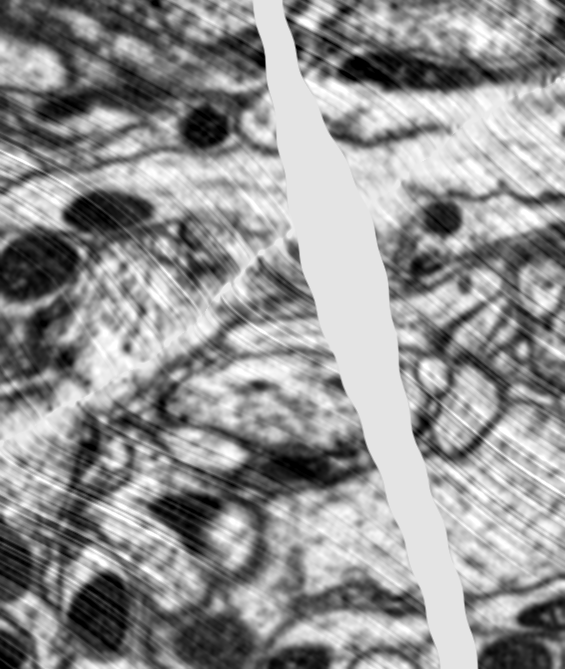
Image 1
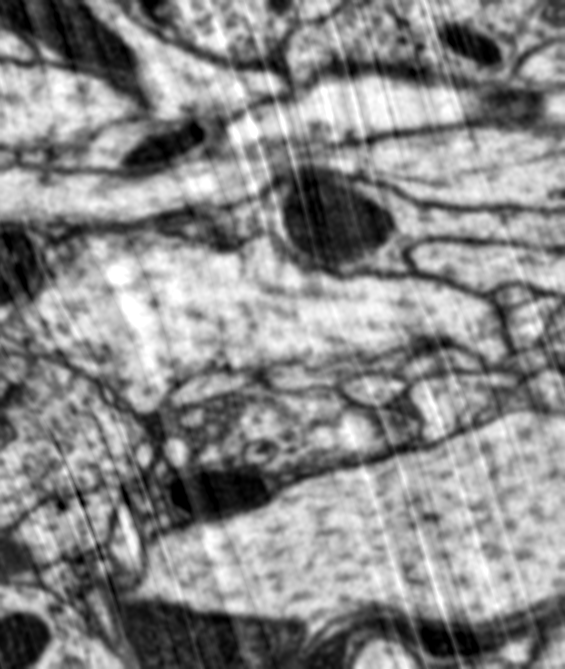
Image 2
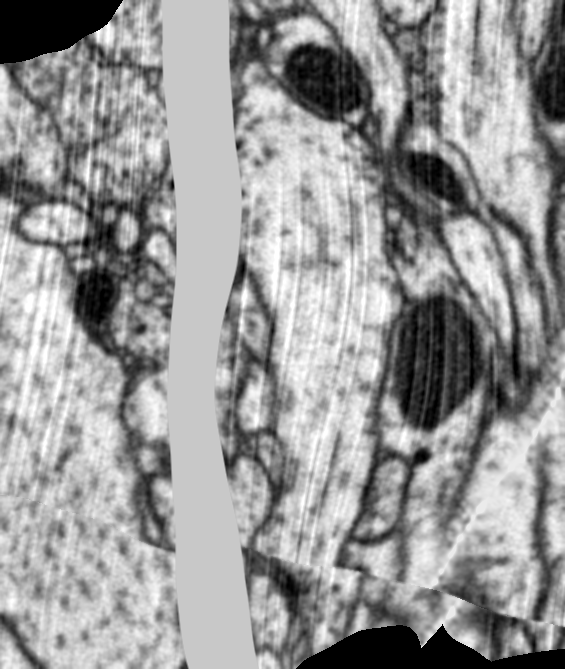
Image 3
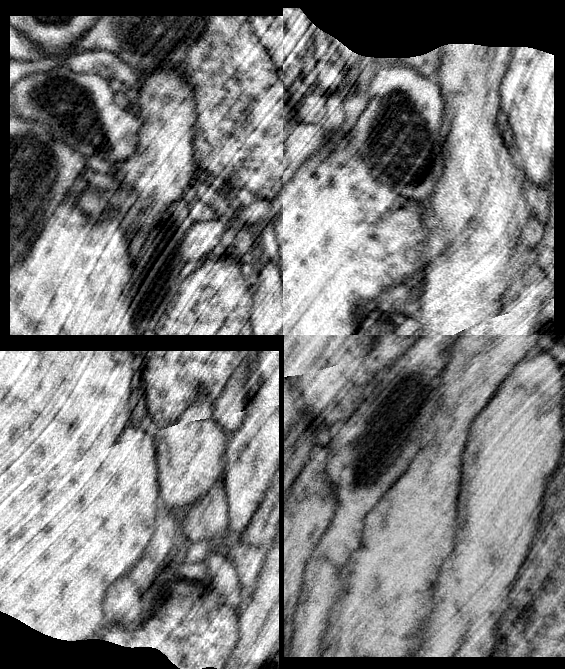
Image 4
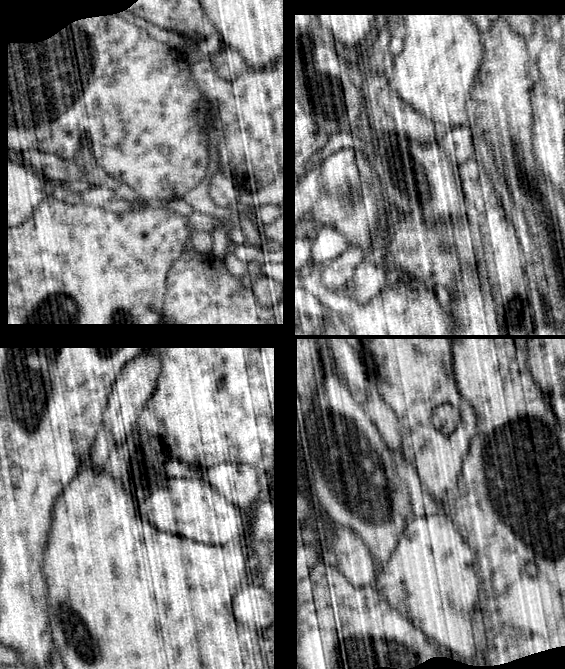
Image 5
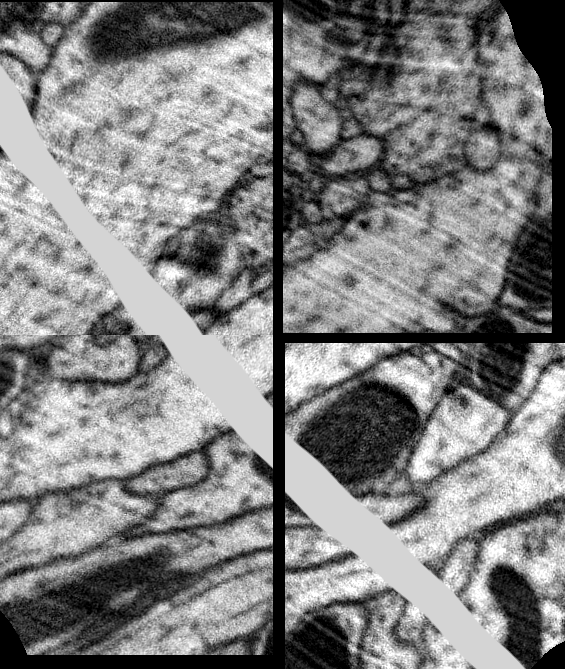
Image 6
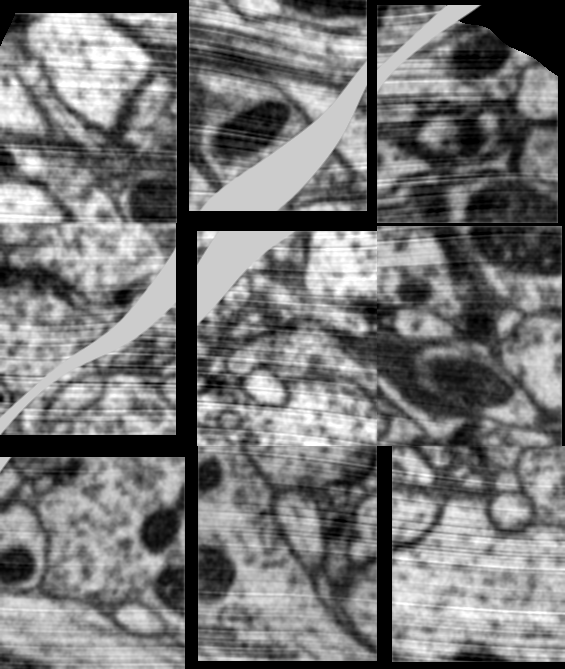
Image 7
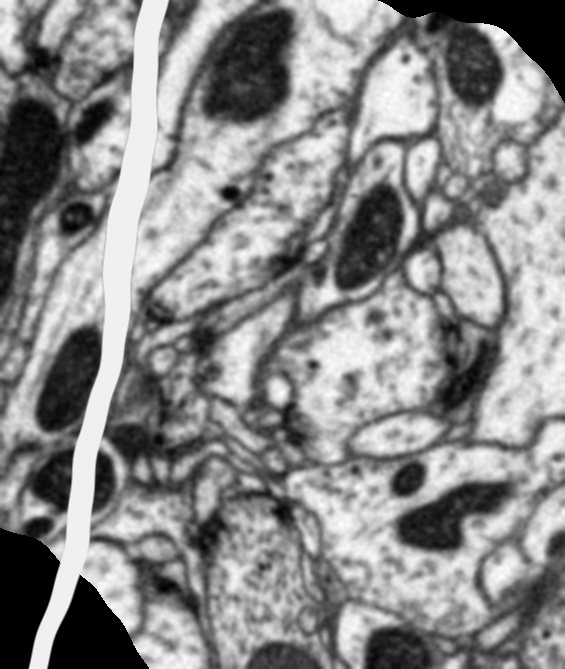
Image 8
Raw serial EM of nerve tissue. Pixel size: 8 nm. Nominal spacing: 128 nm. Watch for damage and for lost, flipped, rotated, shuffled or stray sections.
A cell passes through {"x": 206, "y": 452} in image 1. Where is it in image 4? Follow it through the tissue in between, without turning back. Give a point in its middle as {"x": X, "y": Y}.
{"x": 199, "y": 240}

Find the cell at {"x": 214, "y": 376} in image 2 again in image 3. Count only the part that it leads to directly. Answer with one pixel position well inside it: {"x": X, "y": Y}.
{"x": 156, "y": 247}

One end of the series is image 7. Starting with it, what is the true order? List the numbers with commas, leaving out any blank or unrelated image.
7, 5, 8, 1, 4, 2, 3, 6

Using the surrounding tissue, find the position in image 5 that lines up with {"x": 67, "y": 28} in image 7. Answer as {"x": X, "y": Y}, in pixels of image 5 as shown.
{"x": 452, "y": 46}

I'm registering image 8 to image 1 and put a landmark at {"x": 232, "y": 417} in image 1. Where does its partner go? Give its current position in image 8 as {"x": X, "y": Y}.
{"x": 361, "y": 414}

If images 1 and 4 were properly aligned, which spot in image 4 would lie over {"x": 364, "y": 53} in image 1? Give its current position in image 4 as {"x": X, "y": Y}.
{"x": 554, "y": 463}

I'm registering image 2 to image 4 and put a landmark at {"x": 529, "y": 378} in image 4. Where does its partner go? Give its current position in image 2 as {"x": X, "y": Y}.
{"x": 284, "y": 116}

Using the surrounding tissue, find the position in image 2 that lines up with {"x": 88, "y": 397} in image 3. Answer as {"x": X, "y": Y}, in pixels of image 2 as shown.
{"x": 322, "y": 496}

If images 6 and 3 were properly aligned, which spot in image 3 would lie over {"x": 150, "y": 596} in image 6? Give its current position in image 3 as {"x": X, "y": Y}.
{"x": 510, "y": 521}

